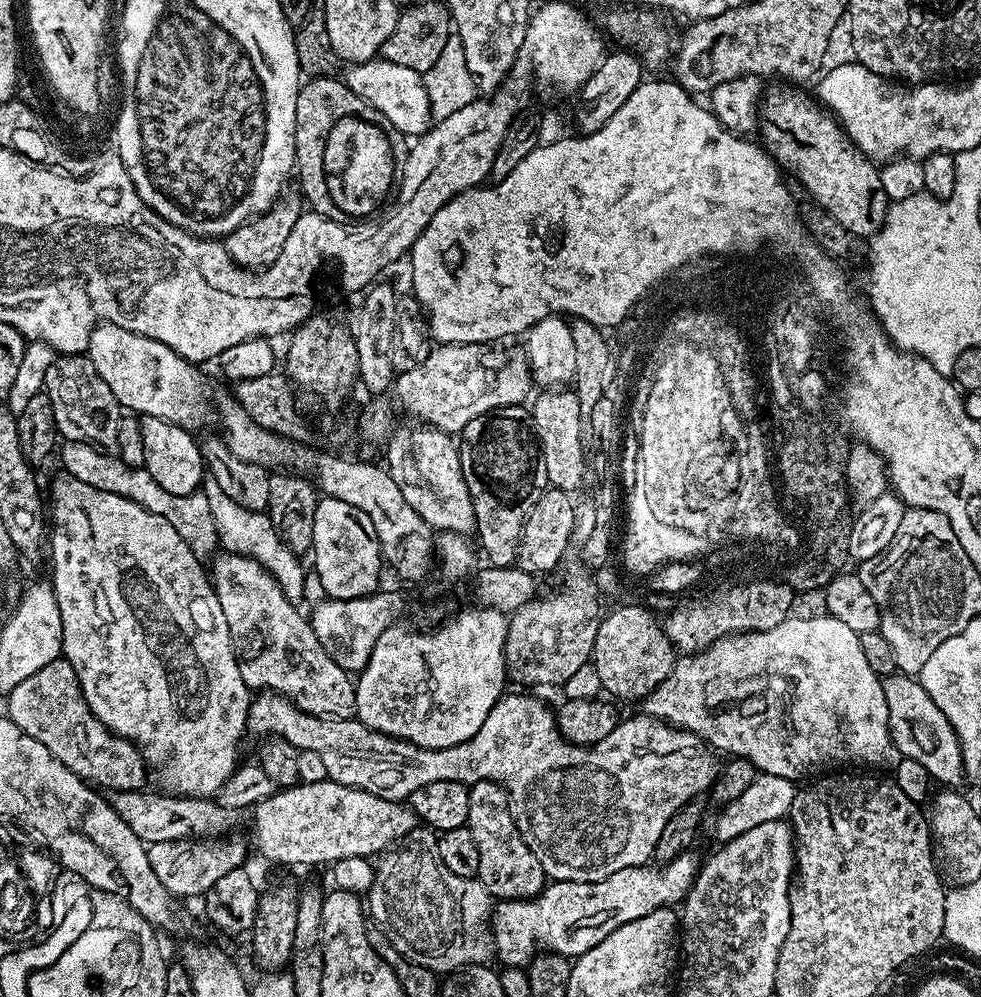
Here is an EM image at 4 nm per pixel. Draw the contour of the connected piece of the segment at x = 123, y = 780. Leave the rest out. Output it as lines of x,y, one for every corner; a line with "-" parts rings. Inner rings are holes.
56,659
36,674
31,674
6,696
6,702
6,714
14,726
30,734
30,738
42,742
42,746
46,746
58,762
65,764
89,785
108,788
112,792
130,792
145,787
146,761
140,749
129,740
113,736
92,713
74,674
74,666
70,666
68,660

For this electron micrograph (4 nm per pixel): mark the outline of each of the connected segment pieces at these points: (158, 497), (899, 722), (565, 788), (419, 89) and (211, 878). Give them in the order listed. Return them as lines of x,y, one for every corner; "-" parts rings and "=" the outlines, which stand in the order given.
65,441
59,449
59,456
64,466
63,471
67,475
78,478
80,482
89,483
90,486
97,486
106,493
130,498
148,512
166,517
170,526
173,526
191,546
196,556
208,558
217,551
219,547
217,526
214,524
214,518
211,517
210,502
207,501
203,491
197,490
186,495
170,494
154,482
147,469
128,468
118,456
96,449
88,443
=
897,672
885,677
882,686
888,707
888,729
901,757
922,762
937,785
960,786
960,783
965,783
964,759
958,734
954,734
954,726
950,726
946,714
938,710
934,698
930,698
919,679
=
267,690
261,691
257,695
260,697
257,700
255,697
249,703
247,731
251,735
253,732
254,735
260,736
259,738
285,740
290,742
290,746
294,746
300,751
313,751
322,758
323,765
326,766
327,779
338,782
347,788
357,788
387,800
407,801
408,796
414,794
414,790
418,790
418,786
427,786
429,782
462,782
471,786
483,780
493,780
494,783
500,784
508,792
508,797
512,803
514,822
518,826
526,846
530,846
534,858
538,858
538,862
542,862
545,877
552,880
569,880
570,882
598,882
610,878
610,874
614,874
618,870
647,865
655,857
658,838
662,838
662,830
666,827
666,822
670,822
670,818
674,818
674,814
679,808
686,806
692,800
703,797
711,789
717,778
718,763
716,764
715,760
717,757
703,743
698,742
697,737
693,736
691,732
671,727
663,722
653,722
649,717
637,714
637,716
630,717
629,720
621,719
616,728
610,730
610,734
606,734
606,738
602,738
602,742
587,746
569,744
559,728
556,727
556,718
551,707
548,709
542,701
535,700
532,696
519,696
516,692
510,692
501,695
498,703
490,710
490,714
486,714
486,722
482,722
482,730
478,730
478,734
474,734
474,738
449,748
419,748
413,744
407,744
405,740
396,740
392,736
384,736
380,732
370,730
358,719
337,720
330,716
317,714
315,711
305,710
299,703
289,700
287,696
281,696
=
383,58
367,60
365,64
348,64
342,73
344,84
354,90
378,114
382,114
397,130
401,137
415,138
423,136
433,123
430,98
424,89
424,77
410,66
398,66
398,62
390,62
=
182,840
158,842
147,847
148,861
158,880
166,886
169,895
176,898
203,897
210,886
214,886
230,870
241,867
245,862
246,850
242,846
226,844
224,840

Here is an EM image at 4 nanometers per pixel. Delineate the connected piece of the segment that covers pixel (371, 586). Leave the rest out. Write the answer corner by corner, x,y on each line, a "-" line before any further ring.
333,496
317,499
314,510
314,534
312,535
311,559
316,559
314,570
325,586
325,594
333,600
353,600
359,596
371,596
381,587
380,568
382,557
378,534
374,534
374,522
362,510
350,506
350,502
342,502

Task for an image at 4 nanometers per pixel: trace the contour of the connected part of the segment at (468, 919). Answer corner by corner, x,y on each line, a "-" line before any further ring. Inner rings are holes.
417,826
412,829
409,836
404,837
399,844
389,848
387,852
379,857
378,863
375,865
376,877
372,883
371,890
366,894
367,915
370,917
371,923
380,928
382,934
386,934
386,938
390,938
394,950
398,950
398,954
402,954
407,960
414,962
418,966
426,966
426,970
437,974
447,974
449,972
459,972
460,969
466,968
470,964
487,965
494,956
492,930
490,927
490,913
494,907
494,897
488,893
486,886
480,883
479,879
467,880
458,874
454,874
451,870
446,870
446,862
442,862
442,858
438,855
436,837
437,833
433,829
427,826

